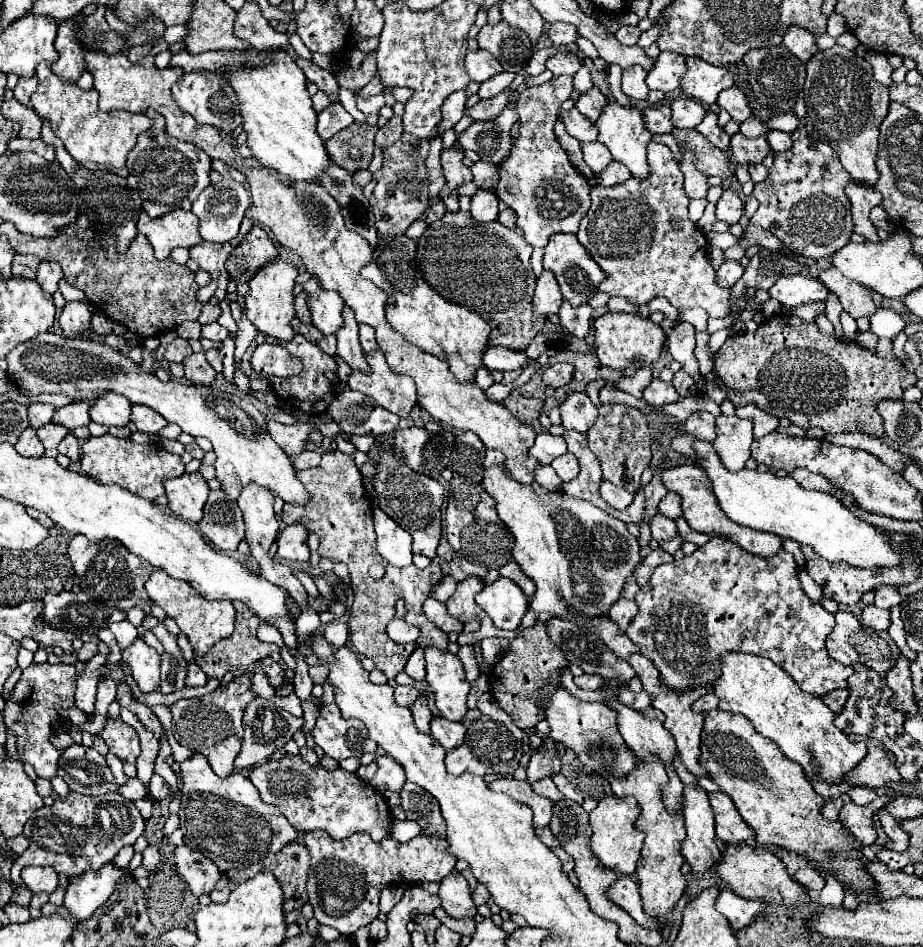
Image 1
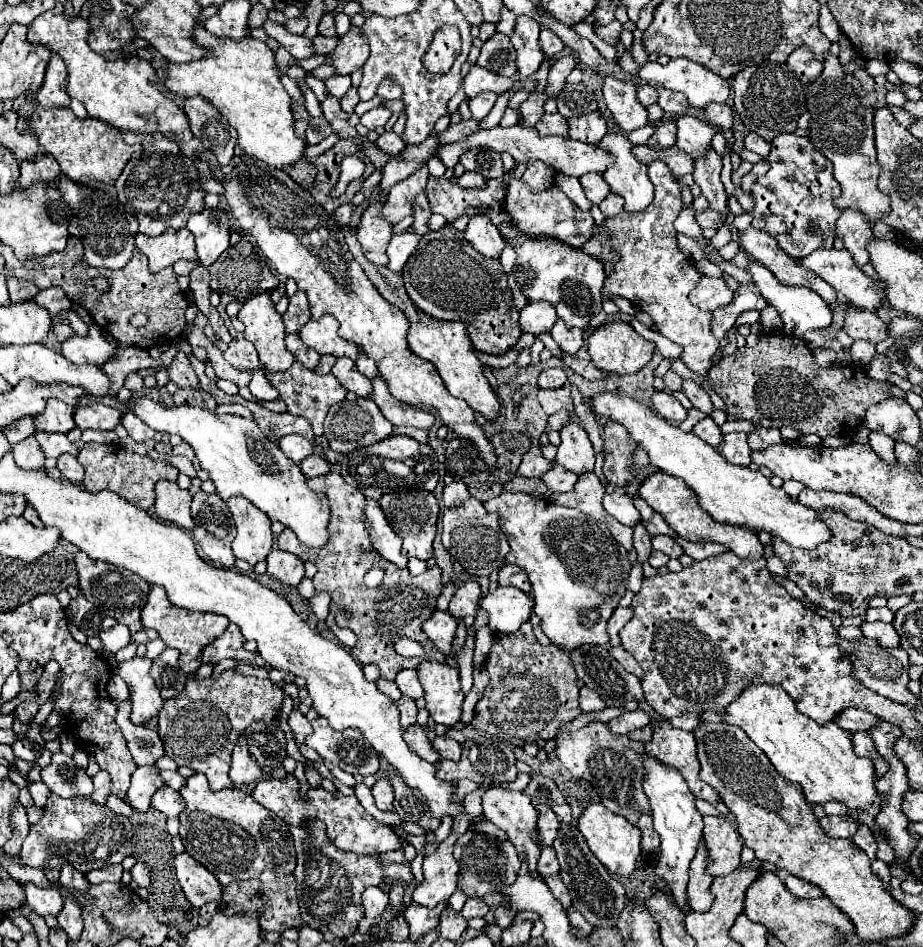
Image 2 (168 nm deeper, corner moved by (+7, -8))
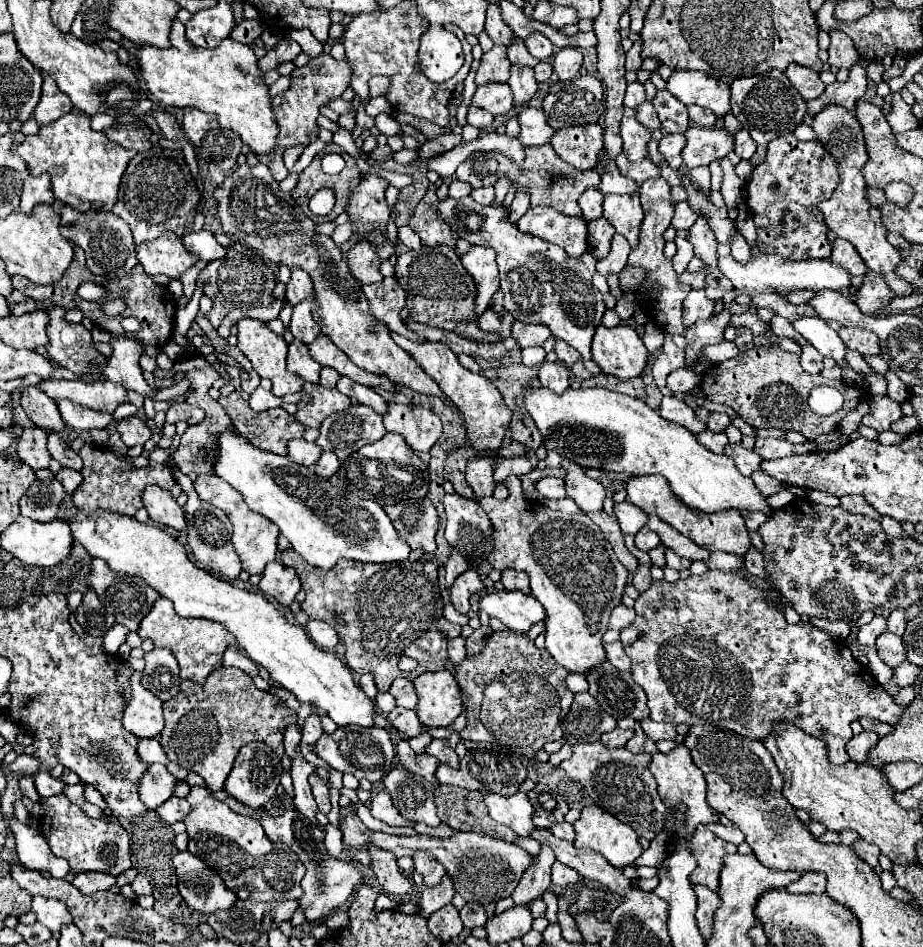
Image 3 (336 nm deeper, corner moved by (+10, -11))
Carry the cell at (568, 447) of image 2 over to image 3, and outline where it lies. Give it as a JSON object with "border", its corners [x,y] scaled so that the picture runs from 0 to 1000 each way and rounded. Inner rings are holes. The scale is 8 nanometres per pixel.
{"border":[[[609,487],[609,493],[613,495],[613,525],[618,525],[633,542],[652,540],[657,516],[646,506],[635,504],[633,495],[620,491],[620,487]]]}

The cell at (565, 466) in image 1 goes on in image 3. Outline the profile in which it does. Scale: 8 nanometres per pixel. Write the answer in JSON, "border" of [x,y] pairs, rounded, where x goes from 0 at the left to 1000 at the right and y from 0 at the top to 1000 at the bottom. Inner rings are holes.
{"border":[[[587,504],[579,510],[579,514],[583,516],[583,521],[587,521],[592,527],[609,527],[613,525],[611,518],[611,508],[605,504]]]}

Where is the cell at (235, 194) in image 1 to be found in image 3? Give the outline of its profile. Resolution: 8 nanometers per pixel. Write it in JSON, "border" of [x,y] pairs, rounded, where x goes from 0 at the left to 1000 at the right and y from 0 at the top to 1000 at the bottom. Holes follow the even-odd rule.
{"border":[[[228,244],[202,246],[202,248],[197,250],[197,257],[199,257],[199,261],[202,261],[208,269],[217,271],[217,273],[223,276],[223,278],[228,278],[228,276],[232,276],[232,273],[241,273],[241,271],[245,269],[245,263],[232,252],[232,248],[230,248]]]}

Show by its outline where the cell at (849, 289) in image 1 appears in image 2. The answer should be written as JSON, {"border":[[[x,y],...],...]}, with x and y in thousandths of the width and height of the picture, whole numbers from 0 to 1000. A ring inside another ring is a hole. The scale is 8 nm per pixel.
{"border":[[[915,319],[915,338],[913,348],[924,357],[941,359],[944,363],[950,363],[961,357],[961,344],[948,329],[939,329],[935,325],[926,325],[922,319]]]}

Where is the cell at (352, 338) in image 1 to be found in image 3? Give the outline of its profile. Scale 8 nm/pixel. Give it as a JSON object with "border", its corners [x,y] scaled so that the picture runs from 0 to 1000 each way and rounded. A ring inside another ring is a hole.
{"border":[[[371,398],[364,409],[366,409],[368,415],[377,417],[381,423],[388,423],[388,426],[394,426],[394,428],[403,430],[410,438],[420,436],[420,426],[401,409],[394,409],[394,407],[390,407],[390,404],[381,402],[381,400],[375,400],[375,398]]]}

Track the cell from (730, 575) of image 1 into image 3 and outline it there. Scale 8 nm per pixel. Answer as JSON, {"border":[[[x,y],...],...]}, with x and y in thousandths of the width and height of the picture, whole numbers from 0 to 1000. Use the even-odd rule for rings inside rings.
{"border":[[[767,603],[763,607],[748,607],[745,611],[735,611],[732,616],[724,616],[724,614],[709,614],[706,620],[702,624],[698,624],[691,633],[689,633],[689,654],[676,662],[672,666],[672,677],[676,681],[678,692],[685,696],[685,717],[700,730],[702,734],[702,747],[704,747],[704,759],[706,761],[715,761],[715,763],[743,763],[743,766],[776,766],[782,770],[791,770],[804,778],[810,778],[815,782],[828,782],[828,778],[834,776],[834,772],[839,770],[839,761],[854,761],[862,768],[867,768],[871,774],[891,780],[897,789],[897,804],[904,808],[914,808],[921,804],[914,787],[919,785],[923,770],[921,763],[932,759],[932,757],[943,757],[943,759],[951,759],[951,761],[960,761],[964,766],[971,766],[971,761],[975,759],[975,753],[979,751],[979,747],[969,744],[966,734],[962,734],[958,728],[951,725],[951,719],[947,717],[947,713],[943,711],[943,706],[938,709],[921,690],[921,685],[912,679],[912,677],[904,677],[897,668],[893,668],[886,662],[880,662],[878,658],[862,658],[856,660],[852,658],[849,649],[839,643],[826,628],[826,624],[821,624],[819,620],[815,620],[806,609],[802,609],[800,605],[784,605],[784,603]]]}

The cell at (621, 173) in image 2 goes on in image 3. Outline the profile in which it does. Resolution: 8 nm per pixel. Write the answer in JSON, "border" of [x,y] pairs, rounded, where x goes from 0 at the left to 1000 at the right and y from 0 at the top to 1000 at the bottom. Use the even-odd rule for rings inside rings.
{"border":[[[657,206],[652,221],[654,231],[667,242],[667,246],[676,248],[687,263],[691,259],[693,235],[698,229],[698,223],[693,219],[693,206]]]}

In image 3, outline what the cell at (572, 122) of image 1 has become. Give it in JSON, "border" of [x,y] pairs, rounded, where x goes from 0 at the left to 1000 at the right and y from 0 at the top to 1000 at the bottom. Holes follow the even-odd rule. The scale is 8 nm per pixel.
{"border":[[[568,113],[566,119],[561,121],[561,132],[563,132],[563,151],[568,155],[583,155],[596,149],[600,143],[600,136],[592,132],[592,124],[587,115],[579,113]]]}

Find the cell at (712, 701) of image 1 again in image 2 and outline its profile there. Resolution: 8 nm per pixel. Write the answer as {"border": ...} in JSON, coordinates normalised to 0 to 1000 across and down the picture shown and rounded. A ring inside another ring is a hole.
{"border":[[[738,754],[738,756],[727,758],[725,762],[727,762],[727,767],[738,769],[738,771],[753,771],[759,762],[759,754]]]}

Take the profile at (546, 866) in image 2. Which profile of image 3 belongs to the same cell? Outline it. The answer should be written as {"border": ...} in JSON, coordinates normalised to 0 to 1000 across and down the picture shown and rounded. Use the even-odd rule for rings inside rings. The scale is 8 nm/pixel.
{"border":[[[602,909],[600,913],[598,913],[598,932],[600,935],[620,935],[620,932],[628,932],[631,930],[631,926],[622,920],[622,918],[618,918],[618,916],[613,916],[613,913],[609,913],[607,909]]]}

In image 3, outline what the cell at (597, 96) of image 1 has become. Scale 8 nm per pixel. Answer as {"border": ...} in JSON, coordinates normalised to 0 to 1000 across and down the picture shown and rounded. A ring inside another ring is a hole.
{"border":[[[631,132],[631,134],[611,134],[602,138],[596,147],[598,157],[609,170],[618,172],[628,181],[637,181],[646,176],[648,164],[652,155],[652,140],[650,132]]]}

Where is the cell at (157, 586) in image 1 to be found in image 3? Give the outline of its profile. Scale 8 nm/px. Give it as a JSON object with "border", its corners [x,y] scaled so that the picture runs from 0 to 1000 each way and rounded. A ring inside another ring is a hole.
{"border":[[[173,630],[169,639],[163,643],[163,647],[156,652],[152,658],[150,671],[154,675],[165,675],[169,683],[180,683],[189,690],[193,702],[195,702],[195,715],[212,719],[215,723],[221,723],[223,715],[241,704],[241,692],[247,681],[254,681],[256,675],[251,668],[247,668],[241,660],[234,660],[232,656],[225,654],[199,654],[189,647],[186,635]]]}

